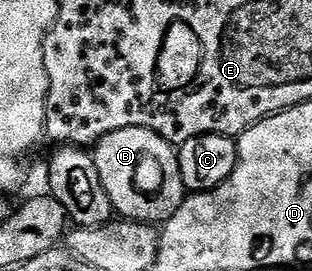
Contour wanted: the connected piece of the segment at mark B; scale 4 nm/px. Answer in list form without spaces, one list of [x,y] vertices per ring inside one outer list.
[[[147,128],[116,130],[98,141],[92,155],[96,170],[100,174],[100,182],[110,199],[111,209],[119,217],[158,226],[169,220],[172,214],[176,214],[176,210],[188,195],[184,182],[180,178],[180,162],[175,145],[169,144],[165,138],[152,130]]]

